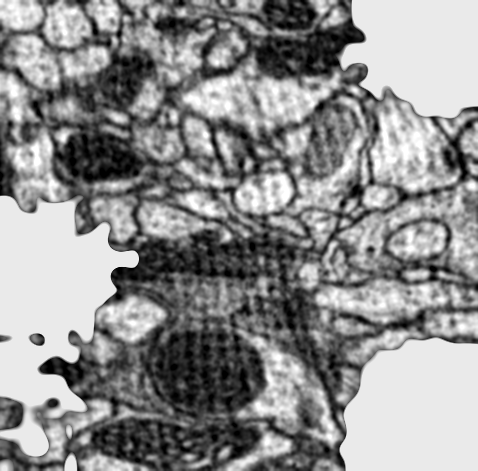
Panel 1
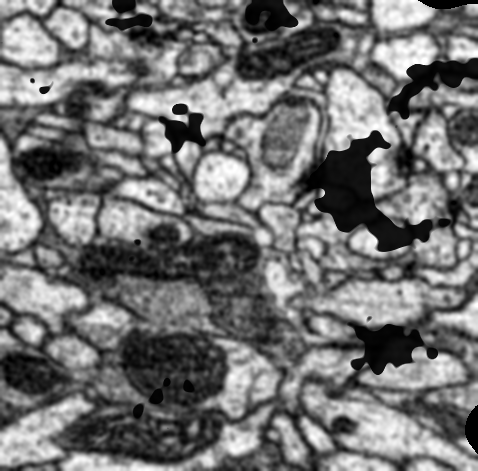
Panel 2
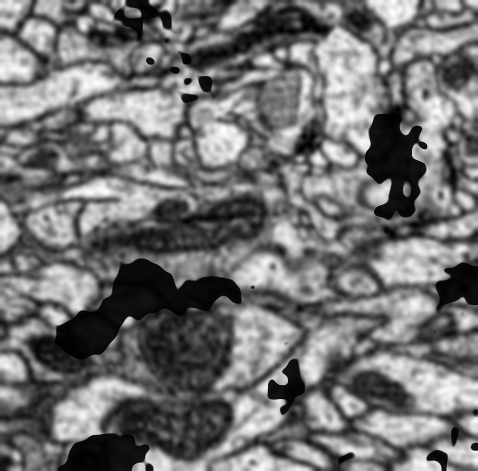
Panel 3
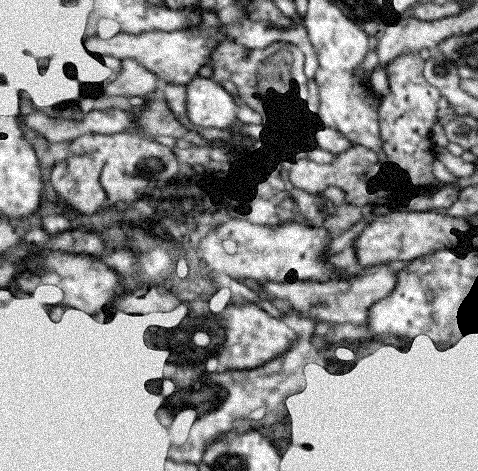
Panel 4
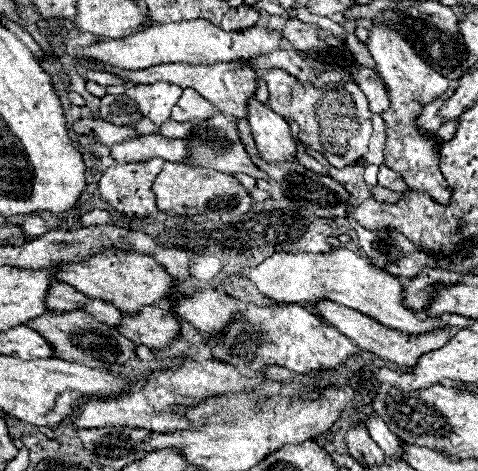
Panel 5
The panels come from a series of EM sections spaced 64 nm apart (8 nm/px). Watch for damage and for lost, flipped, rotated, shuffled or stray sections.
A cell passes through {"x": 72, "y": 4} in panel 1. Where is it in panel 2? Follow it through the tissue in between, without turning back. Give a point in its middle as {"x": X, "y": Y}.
{"x": 25, "y": 42}

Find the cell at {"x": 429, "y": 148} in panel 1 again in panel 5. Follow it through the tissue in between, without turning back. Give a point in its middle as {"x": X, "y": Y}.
{"x": 415, "y": 155}

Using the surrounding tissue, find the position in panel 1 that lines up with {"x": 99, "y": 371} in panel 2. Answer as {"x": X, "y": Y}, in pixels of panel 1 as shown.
{"x": 132, "y": 373}

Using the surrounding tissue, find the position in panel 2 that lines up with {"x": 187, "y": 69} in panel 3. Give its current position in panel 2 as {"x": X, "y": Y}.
{"x": 237, "y": 75}

